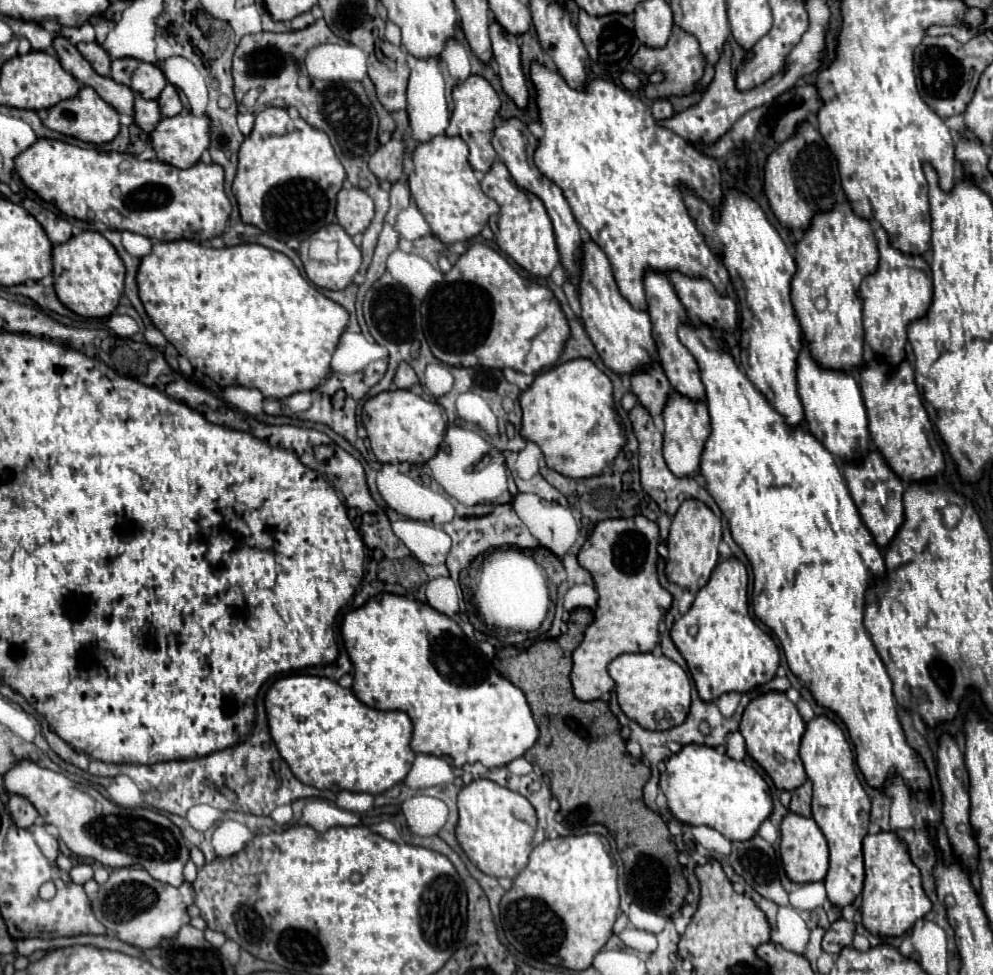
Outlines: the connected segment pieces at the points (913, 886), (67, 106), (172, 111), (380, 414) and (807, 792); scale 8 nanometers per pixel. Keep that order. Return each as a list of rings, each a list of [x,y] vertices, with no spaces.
[[[893,833],[867,835],[863,839],[865,855],[865,887],[863,887],[863,925],[877,937],[901,937],[915,921],[923,919],[931,911],[931,901],[923,893],[919,869],[911,863],[907,845]]]
[[[83,87],[75,97],[65,99],[49,109],[43,125],[57,133],[77,137],[85,143],[107,143],[113,141],[119,133],[119,113],[107,101],[103,101],[91,87]]]
[[[171,83],[165,85],[165,89],[161,91],[157,103],[159,103],[159,111],[161,111],[163,117],[179,115],[181,109],[183,109],[183,105],[181,105],[181,101],[179,101],[179,95],[177,95],[177,91],[175,91],[175,87],[173,87]]]
[[[401,389],[383,391],[365,401],[361,419],[367,429],[371,451],[379,463],[427,463],[437,453],[447,427],[437,403]]]
[[[809,781],[793,791],[789,811],[803,815],[803,817],[811,817],[811,783]]]

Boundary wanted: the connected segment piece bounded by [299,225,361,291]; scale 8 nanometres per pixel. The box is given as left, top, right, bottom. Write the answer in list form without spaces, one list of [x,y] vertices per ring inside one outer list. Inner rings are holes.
[[[327,225],[327,227],[319,229],[315,235],[311,235],[307,241],[301,243],[299,255],[301,255],[301,261],[303,261],[303,267],[305,267],[307,277],[317,287],[321,287],[321,289],[333,289],[333,291],[345,289],[347,285],[351,285],[353,275],[361,267],[361,251],[359,251],[359,247],[353,245],[351,237],[339,225]],[[313,239],[337,241],[339,243],[339,251],[337,251],[339,261],[335,265],[333,263],[313,261],[309,257],[309,253],[307,253],[307,249],[309,249],[309,245],[311,245]]]

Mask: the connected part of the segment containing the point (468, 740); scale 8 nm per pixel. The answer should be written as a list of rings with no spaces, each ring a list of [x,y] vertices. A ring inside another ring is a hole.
[[[383,593],[347,613],[341,625],[341,635],[355,671],[353,693],[369,707],[405,711],[413,723],[411,749],[415,753],[445,755],[453,761],[453,767],[483,763],[487,769],[493,769],[505,767],[513,759],[523,757],[537,741],[539,731],[523,691],[501,677],[493,665],[483,663],[483,659],[479,659],[481,653],[467,641],[459,625],[429,605],[401,595]]]

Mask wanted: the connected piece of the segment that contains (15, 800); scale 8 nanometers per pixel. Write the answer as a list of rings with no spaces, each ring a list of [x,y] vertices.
[[[11,795],[9,797],[9,813],[11,813],[11,819],[17,827],[31,827],[35,823],[35,817],[37,817],[37,811],[35,807],[21,795]]]

